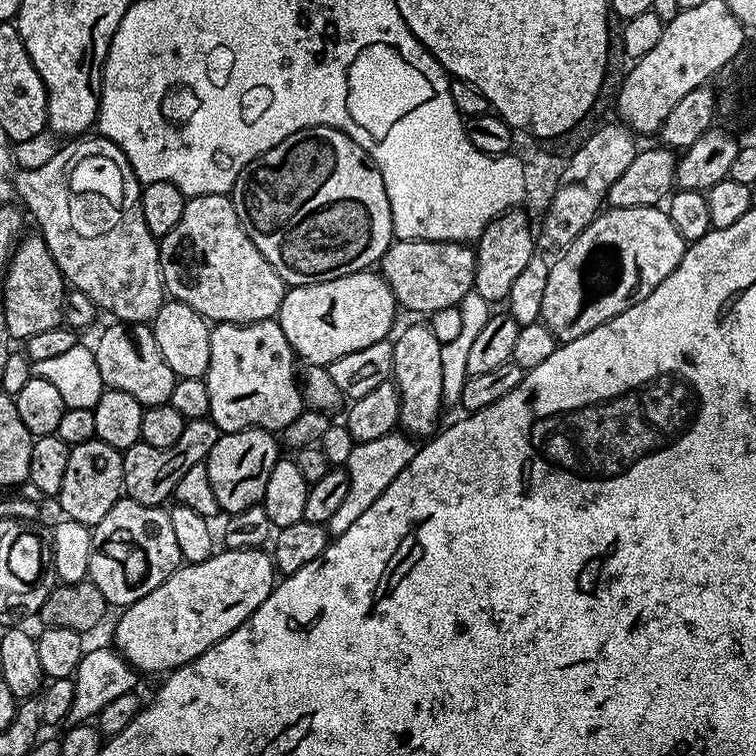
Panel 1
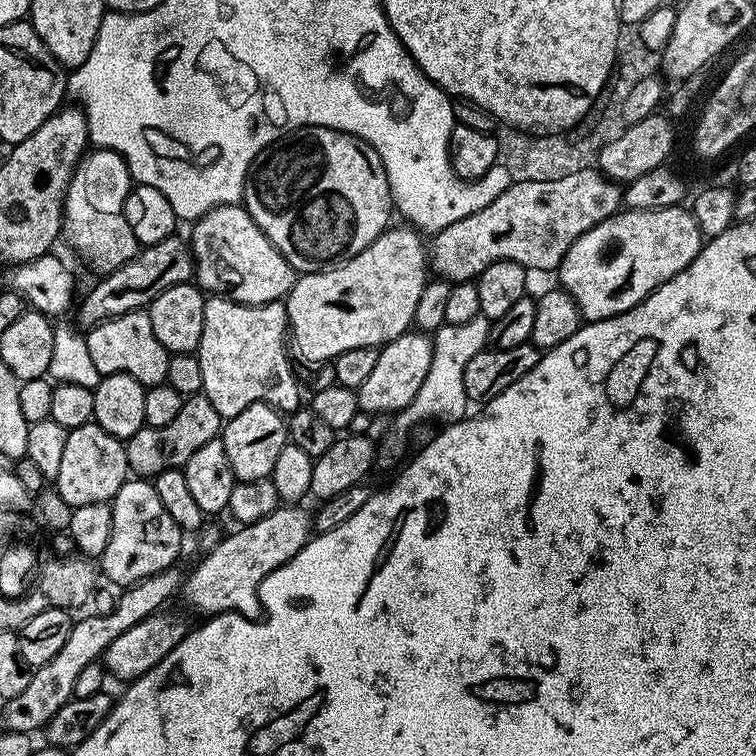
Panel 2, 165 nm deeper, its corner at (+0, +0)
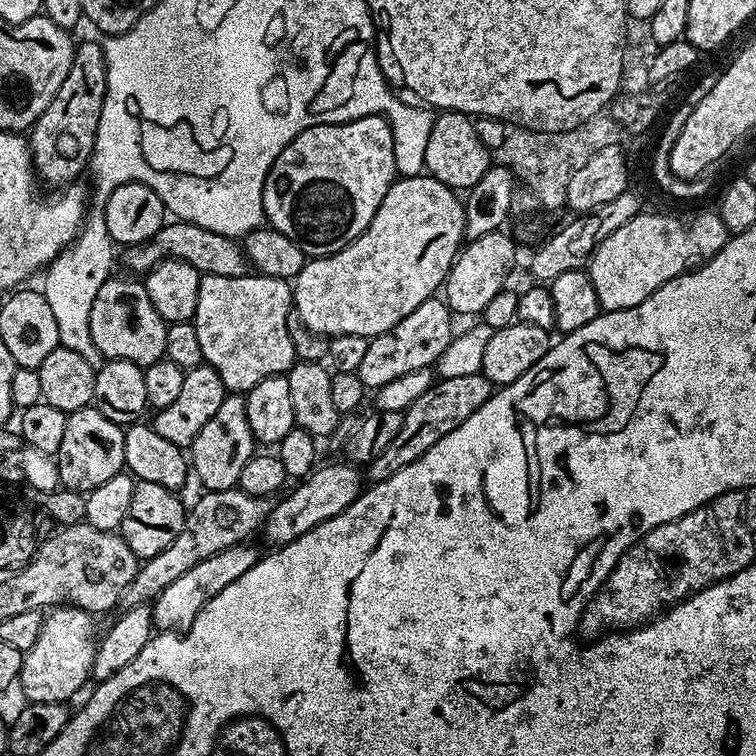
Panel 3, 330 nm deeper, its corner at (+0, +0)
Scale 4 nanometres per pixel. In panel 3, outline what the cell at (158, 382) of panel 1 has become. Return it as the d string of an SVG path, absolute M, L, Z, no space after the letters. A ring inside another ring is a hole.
M113 274L108 277L106 282L102 282L102 290L98 290L98 298L94 298L94 306L90 306L90 338L94 338L94 346L98 346L98 350L109 360L125 360L126 362L134 362L146 369L154 362L165 359L164 351L166 350L166 330L168 324L160 317L158 310L154 310L154 302L150 302L150 294L146 294L143 283L139 279L123 280L119 274Z

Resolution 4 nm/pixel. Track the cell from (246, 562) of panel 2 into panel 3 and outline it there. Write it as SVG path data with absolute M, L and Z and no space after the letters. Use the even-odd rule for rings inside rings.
M351 462L343 463L328 464L325 468L317 467L311 475L297 483L300 485L285 500L277 499L275 501L272 513L268 515L268 520L262 529L262 536L265 536L272 546L289 544L294 542L294 538L302 538L302 534L314 530L314 526L326 522L330 518L342 514L342 510L346 510L346 506L350 506L356 501L356 497L362 491L361 469Z

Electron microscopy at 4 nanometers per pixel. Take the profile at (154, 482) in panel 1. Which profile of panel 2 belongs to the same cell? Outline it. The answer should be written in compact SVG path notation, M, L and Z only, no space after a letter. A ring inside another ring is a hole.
M203 394L189 396L185 399L182 410L178 410L178 418L174 418L174 422L157 428L142 427L138 434L134 434L126 441L124 449L128 467L140 478L155 478L158 473L171 468L183 469L184 464L190 462L190 457L200 447L217 439L221 432L222 417L218 410L214 410L214 406L210 406L210 398Z

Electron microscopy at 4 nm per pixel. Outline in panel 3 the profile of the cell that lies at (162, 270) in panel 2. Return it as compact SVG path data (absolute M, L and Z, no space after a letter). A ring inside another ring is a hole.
M168 222L158 230L144 244L129 244L123 249L124 264L136 274L147 274L152 271L155 264L161 264L166 259L178 258L194 270L210 276L225 276L226 278L238 278L249 275L250 265L248 255L244 253L239 239L214 234L214 230L202 230L202 226L185 224L183 222Z

